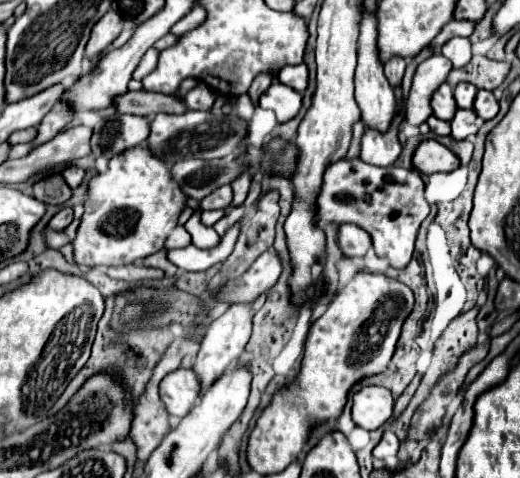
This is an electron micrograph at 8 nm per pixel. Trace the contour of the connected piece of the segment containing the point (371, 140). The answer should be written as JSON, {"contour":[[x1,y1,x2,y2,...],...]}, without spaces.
{"contour":[[400,87,396,91,396,99,398,99,398,115,394,117,394,127,390,127,390,135,378,135,376,131,366,129,364,137,362,137,362,153,360,159,364,163,370,165,378,165,378,167,390,167,394,165,394,161,398,159,402,147,398,143,398,125,402,121,402,113,400,113]]}

